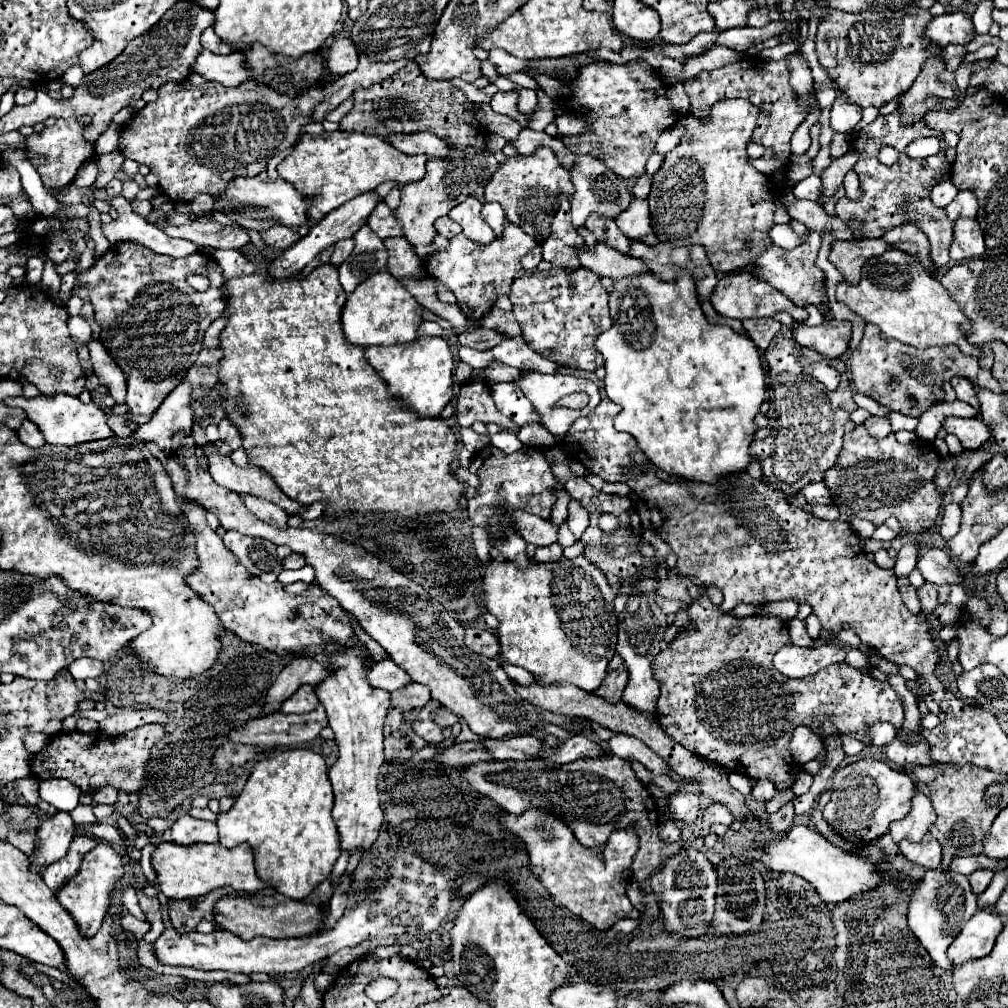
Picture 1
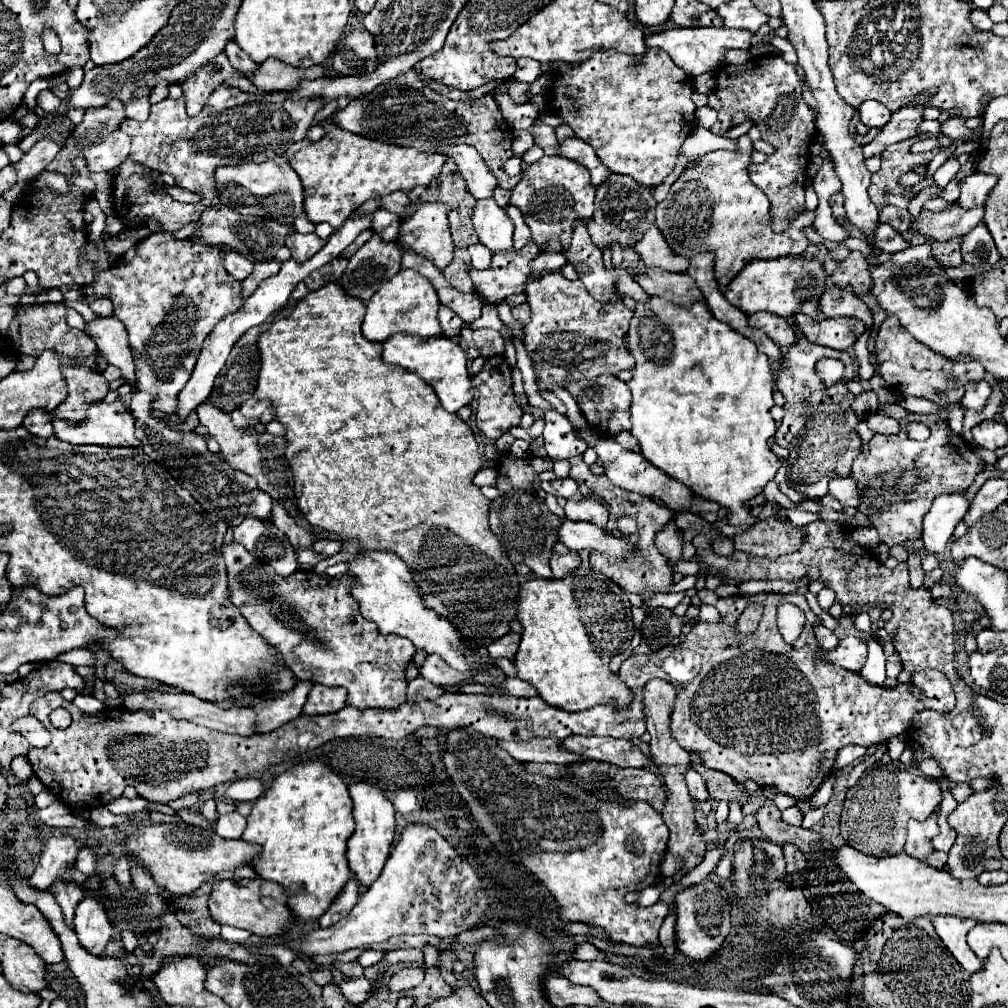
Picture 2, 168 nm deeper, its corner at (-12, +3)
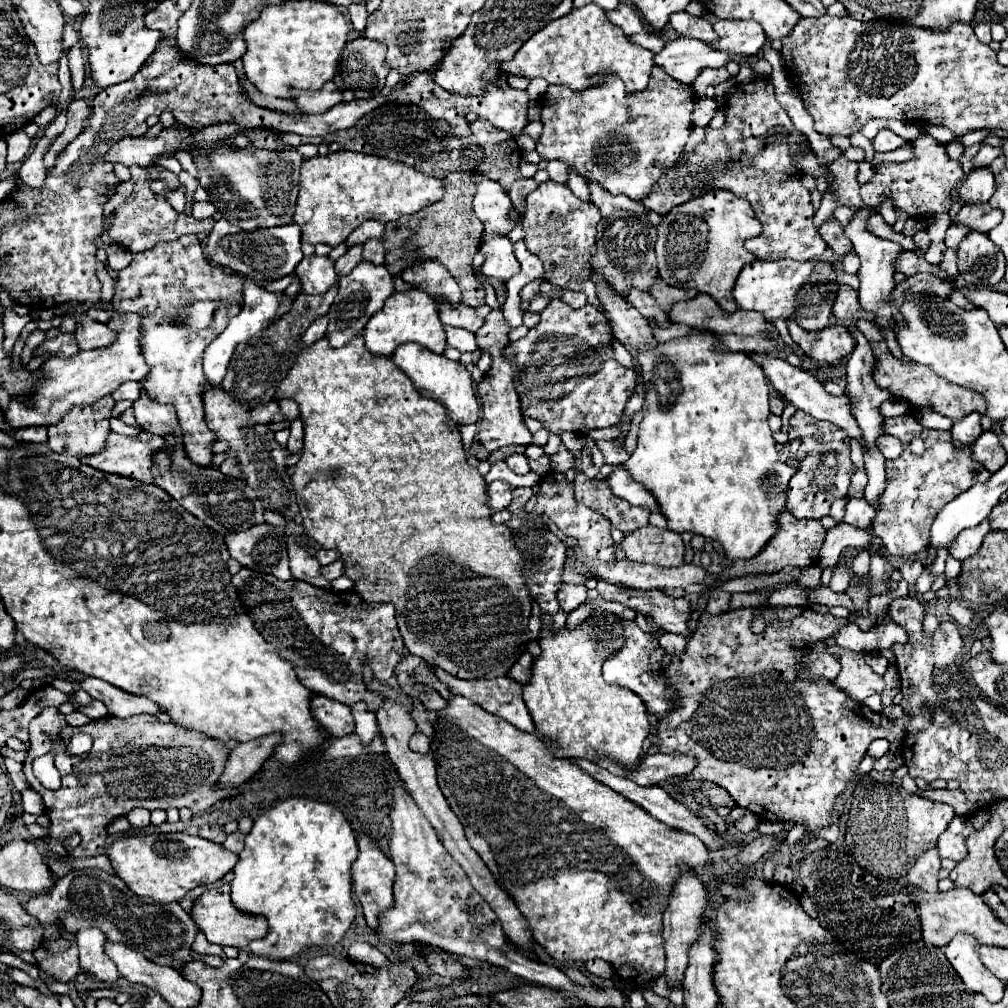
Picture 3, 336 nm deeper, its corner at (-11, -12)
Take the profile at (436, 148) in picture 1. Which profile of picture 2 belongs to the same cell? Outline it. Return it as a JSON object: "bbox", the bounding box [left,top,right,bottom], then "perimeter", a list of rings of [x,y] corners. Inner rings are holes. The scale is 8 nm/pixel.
{"bbox":[439,145,497,199],"perimeter":[[[443,145],[439,153],[445,153],[455,159],[459,169],[463,171],[463,179],[467,181],[467,191],[475,199],[493,197],[493,191],[497,187],[497,177],[489,171],[489,167],[479,157],[475,147],[471,147],[471,145]]]}

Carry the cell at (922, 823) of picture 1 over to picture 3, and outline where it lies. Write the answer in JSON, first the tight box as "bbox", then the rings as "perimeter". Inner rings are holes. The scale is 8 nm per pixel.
{"bbox":[908,848,940,892],"perimeter":[[[930,848],[928,852],[922,852],[914,866],[908,872],[908,880],[926,890],[926,892],[938,892],[938,870],[940,870],[940,856],[936,852],[936,848]]]}

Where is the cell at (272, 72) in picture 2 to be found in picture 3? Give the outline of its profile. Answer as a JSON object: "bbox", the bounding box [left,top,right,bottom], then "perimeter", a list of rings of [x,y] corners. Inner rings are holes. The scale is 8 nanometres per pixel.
{"bbox":[292,82,342,114],"perimeter":[[[328,82],[316,92],[292,92],[292,102],[302,108],[304,114],[322,114],[342,102],[342,92],[334,82]]]}

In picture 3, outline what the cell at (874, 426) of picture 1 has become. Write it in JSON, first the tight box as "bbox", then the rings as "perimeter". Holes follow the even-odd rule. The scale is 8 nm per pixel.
{"bbox":[876,434,902,460],"perimeter":[[[890,434],[878,436],[876,446],[878,446],[878,450],[884,454],[884,458],[890,458],[890,460],[892,460],[892,458],[898,458],[898,456],[902,454],[902,444],[900,444],[900,440],[894,438],[894,436],[890,436]]]}

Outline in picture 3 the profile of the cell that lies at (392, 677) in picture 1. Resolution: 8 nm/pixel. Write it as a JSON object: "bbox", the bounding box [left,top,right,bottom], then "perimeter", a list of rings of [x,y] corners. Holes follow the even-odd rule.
{"bbox":[434,668,536,733],"perimeter":[[[434,668],[434,676],[446,684],[446,688],[452,694],[462,694],[466,698],[472,698],[476,704],[480,704],[484,710],[488,710],[490,714],[496,714],[504,720],[508,720],[510,724],[514,724],[516,728],[528,733],[536,733],[536,728],[532,717],[529,713],[524,700],[522,700],[522,684],[516,680],[510,680],[506,676],[496,678],[496,680],[460,680],[456,676],[448,676],[448,672],[440,672],[440,668]]]}

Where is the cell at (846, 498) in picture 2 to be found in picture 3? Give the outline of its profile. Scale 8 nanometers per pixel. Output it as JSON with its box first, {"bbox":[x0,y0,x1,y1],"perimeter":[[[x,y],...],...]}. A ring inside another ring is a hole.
{"bbox":[844,498,876,528],"perimeter":[[[850,498],[844,510],[846,510],[844,522],[858,528],[868,528],[876,516],[876,510],[864,498]]]}

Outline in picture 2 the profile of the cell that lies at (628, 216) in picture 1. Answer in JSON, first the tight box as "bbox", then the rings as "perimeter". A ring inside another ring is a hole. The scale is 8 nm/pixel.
{"bbox":[635,225,689,273],"perimeter":[[[655,225],[653,229],[649,229],[649,233],[645,233],[641,245],[637,245],[635,251],[641,255],[641,261],[647,267],[659,267],[671,273],[685,273],[689,269],[689,261],[685,257],[677,257],[669,249],[669,245],[659,235],[659,229]]]}

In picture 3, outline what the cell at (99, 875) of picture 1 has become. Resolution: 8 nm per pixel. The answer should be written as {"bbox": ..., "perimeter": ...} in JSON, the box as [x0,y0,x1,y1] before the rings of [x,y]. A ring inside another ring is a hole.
{"bbox":[76,928,118,984],"perimeter":[[[86,928],[86,930],[76,932],[76,938],[78,938],[78,948],[80,948],[82,972],[110,984],[116,982],[118,970],[104,952],[104,944],[106,944],[104,932],[100,932],[100,928]]]}

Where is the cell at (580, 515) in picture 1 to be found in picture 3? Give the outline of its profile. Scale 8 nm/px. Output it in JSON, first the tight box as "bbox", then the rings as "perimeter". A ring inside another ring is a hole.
{"bbox":[526,472,616,574],"perimeter":[[[550,472],[542,478],[542,482],[538,484],[538,492],[526,502],[526,510],[528,512],[544,512],[550,516],[550,520],[556,522],[556,526],[566,534],[566,536],[572,536],[578,540],[578,544],[574,547],[577,559],[574,563],[574,569],[576,572],[582,574],[590,573],[588,568],[588,562],[590,559],[602,560],[605,563],[612,563],[616,560],[615,557],[615,542],[610,536],[610,520],[600,516],[598,512],[590,510],[588,506],[576,502],[574,498],[574,486],[572,482],[568,482],[564,478],[564,474],[558,474],[558,472]],[[552,494],[558,494],[558,496],[552,496]]]}

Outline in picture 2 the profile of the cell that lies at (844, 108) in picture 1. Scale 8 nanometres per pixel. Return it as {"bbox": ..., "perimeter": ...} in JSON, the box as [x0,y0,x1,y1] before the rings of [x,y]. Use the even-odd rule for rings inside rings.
{"bbox":[859,101,891,127],"perimeter":[[[865,101],[861,107],[859,107],[859,117],[861,117],[861,123],[867,125],[867,127],[885,127],[891,119],[891,111],[877,103],[877,101]]]}

